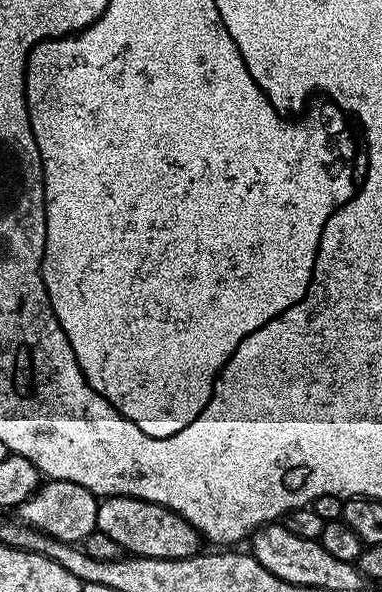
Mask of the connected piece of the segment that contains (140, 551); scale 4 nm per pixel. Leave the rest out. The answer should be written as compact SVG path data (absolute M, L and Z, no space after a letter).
M116 496L102 498L98 504L98 528L130 556L140 558L171 558L180 560L199 553L200 535L184 516L172 512L167 506L152 504L148 500Z

